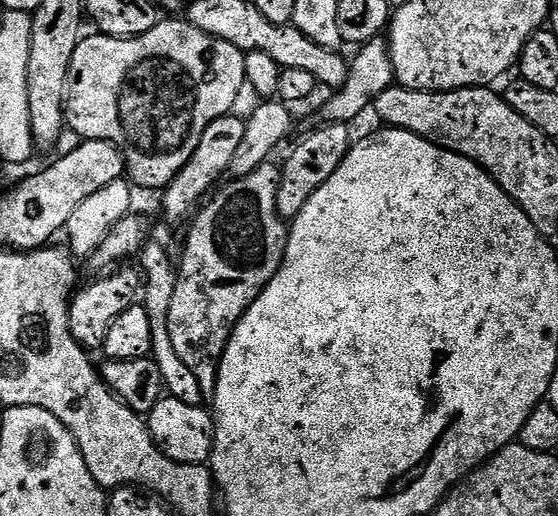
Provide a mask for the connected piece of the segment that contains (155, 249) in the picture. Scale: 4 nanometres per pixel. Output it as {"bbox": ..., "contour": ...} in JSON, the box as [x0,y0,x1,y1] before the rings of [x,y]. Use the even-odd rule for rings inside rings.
{"bbox":[139,241,205,406],"contour":[[[147,241],[142,247],[139,256],[142,260],[140,265],[144,283],[142,286],[142,303],[150,317],[152,354],[151,358],[158,368],[160,368],[165,391],[180,402],[185,402],[188,406],[202,406],[205,403],[199,383],[195,380],[195,375],[191,373],[182,358],[174,351],[174,344],[170,341],[169,332],[169,312],[170,305],[174,298],[174,290],[177,288],[177,278],[179,276],[174,260],[171,260],[167,250],[158,242]]]}

